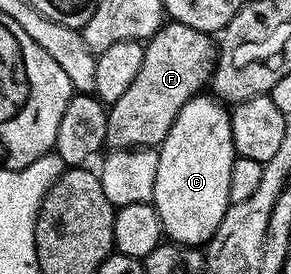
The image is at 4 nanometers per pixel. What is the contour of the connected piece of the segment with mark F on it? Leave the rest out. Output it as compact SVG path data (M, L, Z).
M169 20L143 46L142 65L122 97L110 105L106 123L109 150L159 147L166 139L178 111L209 84L216 71L218 45L209 34Z

